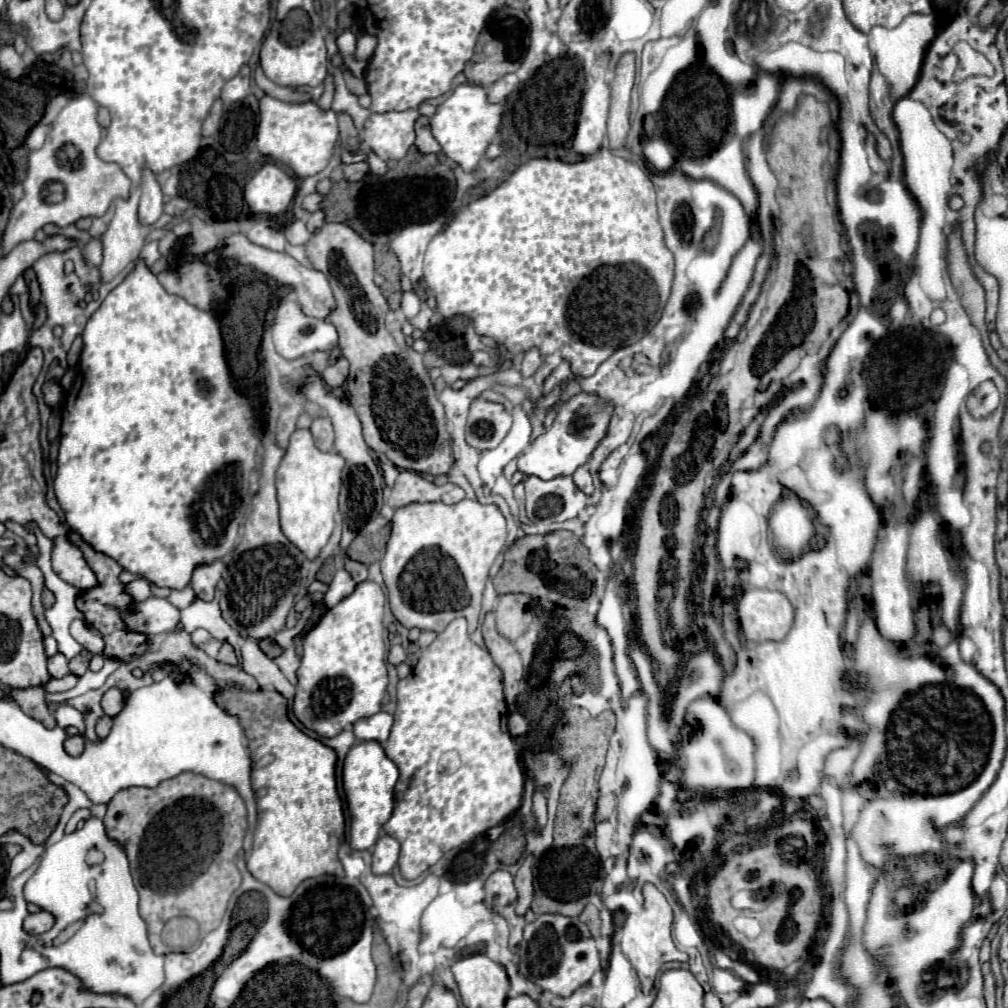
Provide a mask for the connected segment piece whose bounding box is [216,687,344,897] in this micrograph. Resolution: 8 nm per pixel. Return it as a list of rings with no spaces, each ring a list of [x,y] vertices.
[[[238,687],[230,691],[220,689],[216,701],[228,713],[238,715],[242,727],[246,729],[252,751],[252,789],[258,803],[258,823],[254,831],[252,857],[248,859],[248,871],[282,897],[290,897],[304,879],[320,875],[342,877],[344,871],[338,861],[338,847],[344,835],[344,813],[334,777],[336,753],[330,747],[322,745],[318,739],[304,735],[288,719],[286,699],[278,691],[248,693]]]

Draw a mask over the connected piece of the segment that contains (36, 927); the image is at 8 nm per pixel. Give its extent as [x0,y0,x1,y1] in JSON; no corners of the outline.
[24,911,56,935]

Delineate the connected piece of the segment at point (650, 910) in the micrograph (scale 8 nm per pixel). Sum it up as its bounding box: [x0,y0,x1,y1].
[622,883,688,993]

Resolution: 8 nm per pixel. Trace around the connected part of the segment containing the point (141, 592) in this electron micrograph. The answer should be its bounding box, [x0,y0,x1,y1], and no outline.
[124,579,152,603]

